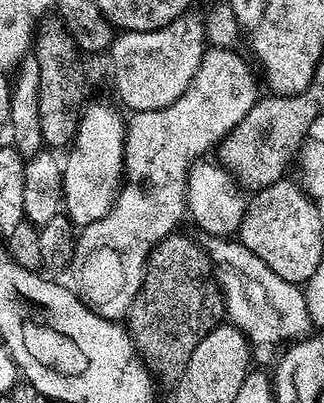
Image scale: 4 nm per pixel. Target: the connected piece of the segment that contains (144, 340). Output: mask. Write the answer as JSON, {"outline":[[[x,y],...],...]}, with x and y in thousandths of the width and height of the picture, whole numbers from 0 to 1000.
{"outline":[[[562,578],[509,591],[460,630],[448,685],[417,747],[398,759],[392,819],[423,861],[423,878],[488,943],[543,953],[602,856],[698,789],[694,742],[657,682],[657,658],[623,605]]]}

